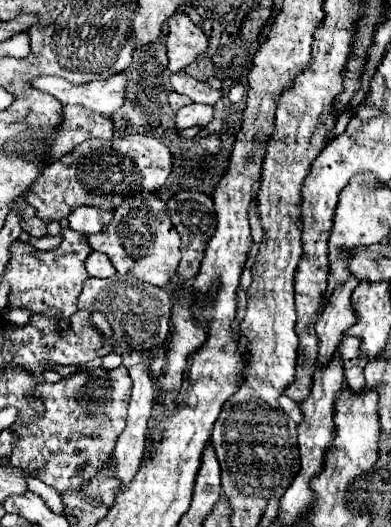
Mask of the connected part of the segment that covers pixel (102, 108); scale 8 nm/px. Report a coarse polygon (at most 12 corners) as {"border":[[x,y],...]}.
{"border":[[126,74],[74,86],[58,76],[32,84],[62,104],[110,116],[126,102]]}

